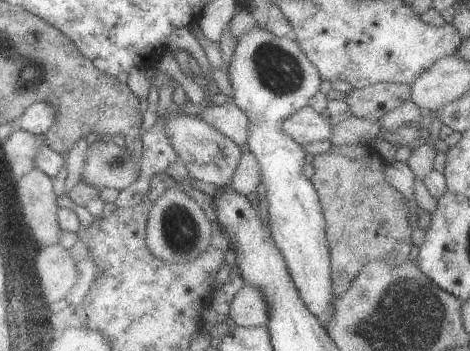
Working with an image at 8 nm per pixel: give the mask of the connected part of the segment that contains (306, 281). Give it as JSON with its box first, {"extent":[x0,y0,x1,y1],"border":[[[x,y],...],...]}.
{"extent":[227,26,334,324],"border":[[[254,26],[243,34],[235,47],[227,67],[234,90],[230,101],[248,119],[246,145],[258,163],[261,184],[266,188],[270,238],[282,255],[305,307],[324,324],[334,297],[325,218],[317,190],[303,173],[305,151],[283,131],[283,124],[307,107],[310,99],[319,93],[322,80],[291,36],[278,38],[268,29]]]}

